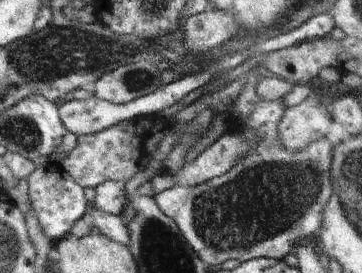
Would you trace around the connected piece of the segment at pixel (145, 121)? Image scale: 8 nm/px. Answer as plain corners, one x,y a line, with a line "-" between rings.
158,116
145,117
119,122
116,128
110,128
91,135
77,136
77,146
69,152
61,165
61,169
70,175
70,178
79,184
79,187
93,187
96,189
103,182
123,180
129,181
136,175
149,158
153,157
157,145
169,134
180,135
177,144
187,132
187,126
183,126
182,133
171,131
171,124

